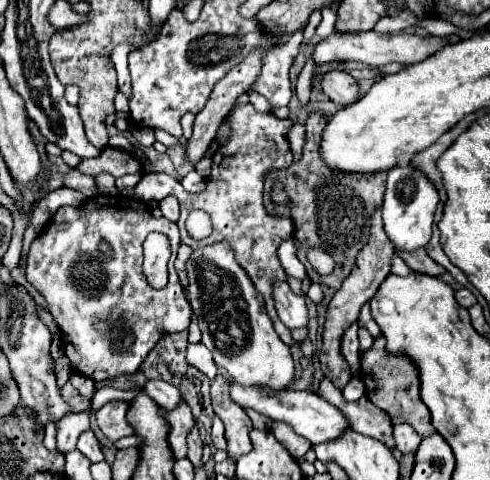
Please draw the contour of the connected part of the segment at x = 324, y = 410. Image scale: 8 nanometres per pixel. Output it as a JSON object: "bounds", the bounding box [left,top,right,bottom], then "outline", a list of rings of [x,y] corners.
{"bounds":[229,379,349,445],"outline":[[[229,379],[229,387],[231,387],[231,399],[237,405],[241,405],[243,409],[255,409],[271,417],[273,421],[283,421],[291,425],[295,433],[303,435],[313,445],[339,437],[349,425],[347,419],[339,413],[339,409],[335,409],[331,403],[327,403],[313,391],[287,389],[287,391],[279,391],[279,395],[271,395],[271,391],[263,391],[263,387],[239,387],[239,383],[231,383],[231,379]]]}

